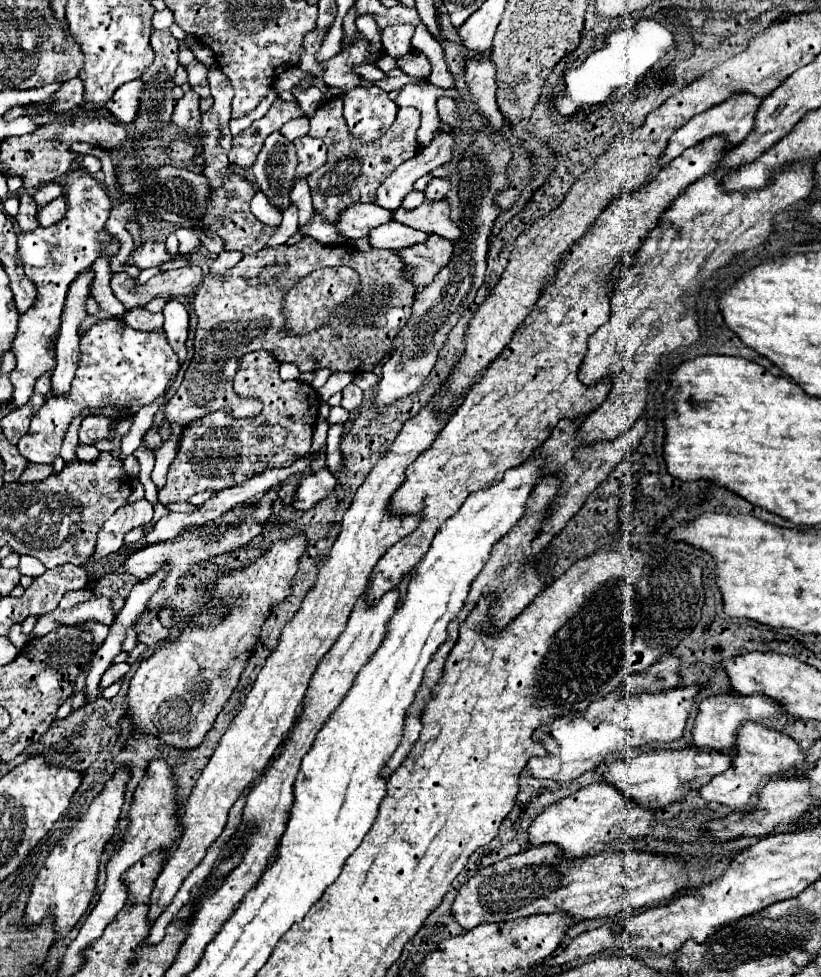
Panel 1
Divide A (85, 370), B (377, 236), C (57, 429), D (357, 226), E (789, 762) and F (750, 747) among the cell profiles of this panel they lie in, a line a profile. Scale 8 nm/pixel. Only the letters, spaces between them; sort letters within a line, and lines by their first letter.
A C
B
D
E F

